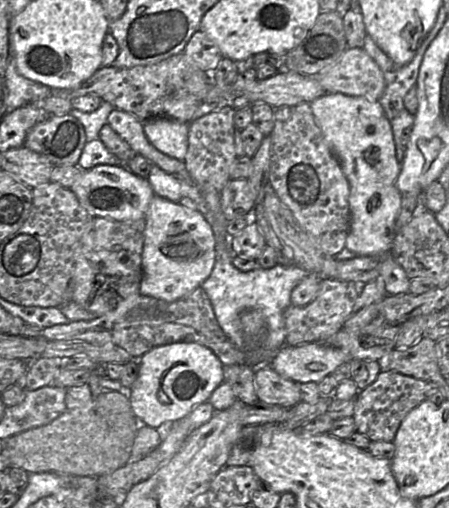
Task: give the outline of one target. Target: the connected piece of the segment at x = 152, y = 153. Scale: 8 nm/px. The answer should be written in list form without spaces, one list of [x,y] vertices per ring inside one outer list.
[[[113,109],[107,123],[124,141],[126,141],[136,155],[147,158],[152,164],[160,167],[168,174],[186,170],[184,161],[171,158],[153,147],[143,131],[143,121],[131,113]]]

